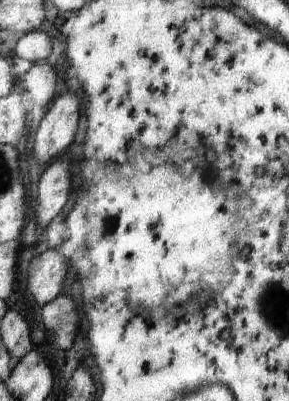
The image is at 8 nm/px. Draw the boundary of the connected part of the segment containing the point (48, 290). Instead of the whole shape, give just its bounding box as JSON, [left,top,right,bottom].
[28,248,70,305]

